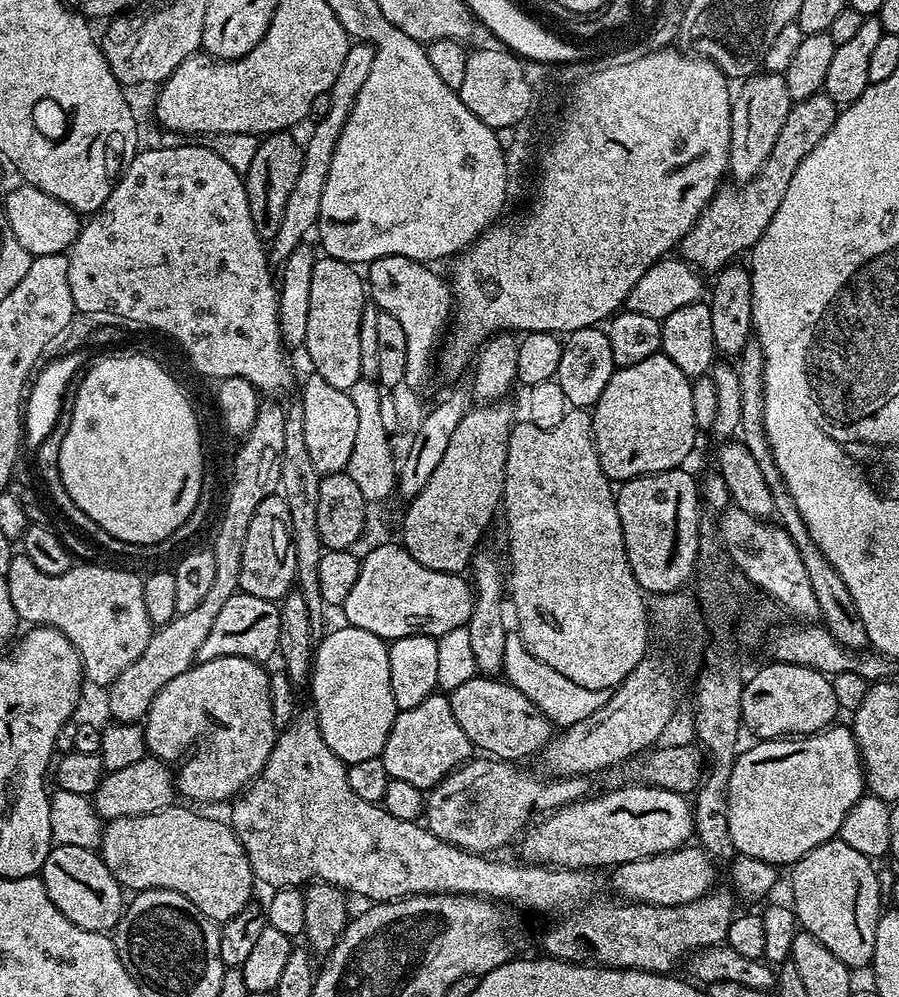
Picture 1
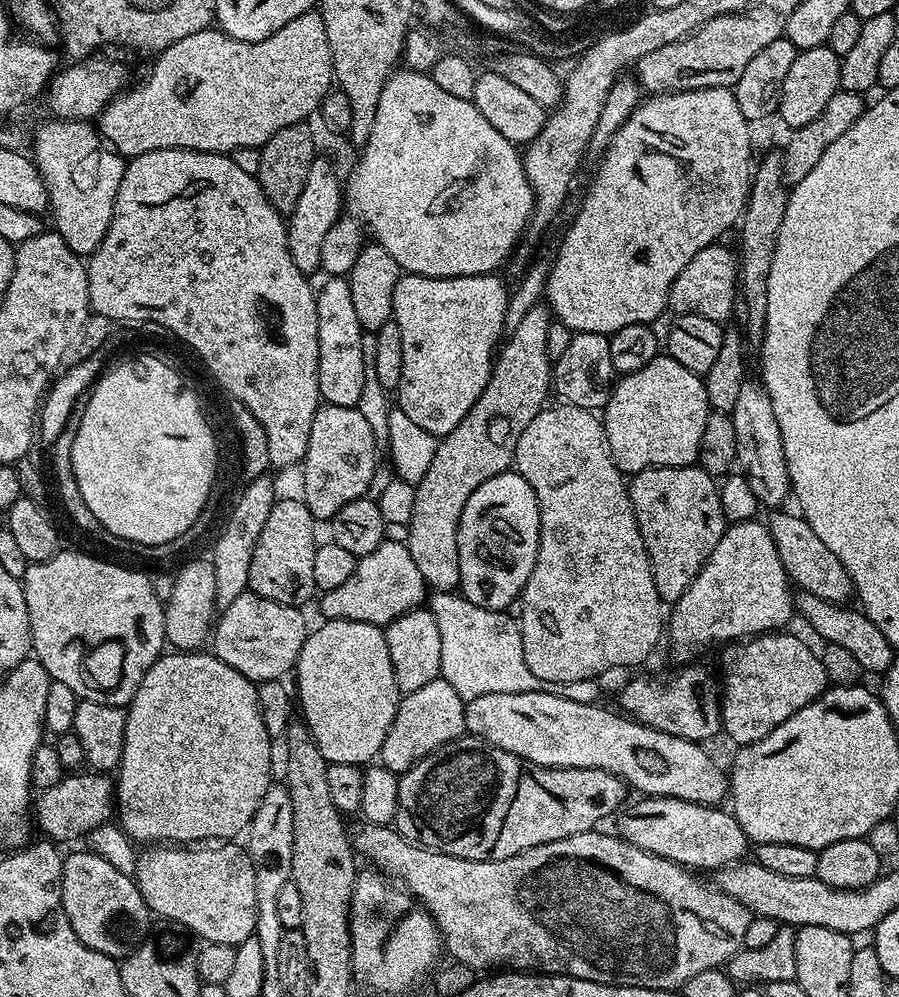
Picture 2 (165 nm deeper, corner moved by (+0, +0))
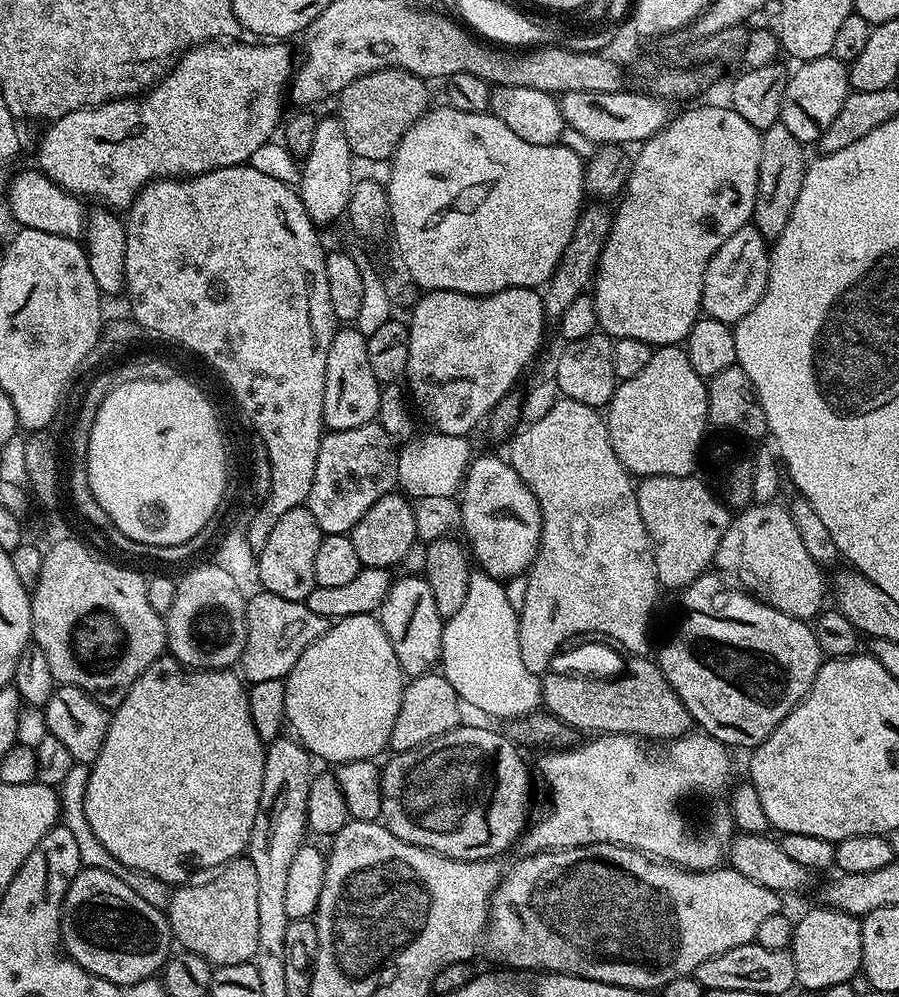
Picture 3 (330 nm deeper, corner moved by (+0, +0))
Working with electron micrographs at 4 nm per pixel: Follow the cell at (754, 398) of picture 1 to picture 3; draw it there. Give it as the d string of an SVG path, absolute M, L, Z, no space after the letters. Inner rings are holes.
M782 123L770 125L762 132L762 158L758 170L758 194L754 202L751 223L764 235L764 239L775 242L782 230L786 230L786 222L790 222L790 214L794 214L794 202L798 202L798 194L802 190L806 159L804 160L805 145L801 144L790 130Z

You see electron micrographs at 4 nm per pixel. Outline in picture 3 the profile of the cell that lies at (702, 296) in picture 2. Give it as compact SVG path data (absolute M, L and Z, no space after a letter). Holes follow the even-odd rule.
M749 223L738 230L738 234L730 234L726 242L710 258L710 266L706 266L704 285L702 286L703 315L710 320L717 320L723 324L734 326L754 306L758 306L768 289L768 265L770 263L770 244L764 239L756 225Z

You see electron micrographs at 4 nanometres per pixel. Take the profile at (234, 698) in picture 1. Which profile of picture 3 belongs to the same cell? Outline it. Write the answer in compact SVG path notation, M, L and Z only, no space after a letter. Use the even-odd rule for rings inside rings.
M165 654L136 679L126 698L111 713L102 750L88 770L88 785L84 795L86 822L90 822L90 830L94 830L98 842L102 842L102 846L106 846L106 850L110 850L110 854L114 854L118 862L150 874L170 886L183 885L187 881L184 879L191 872L200 872L203 868L219 869L245 855L248 843L251 842L255 815L258 814L259 798L262 796L265 749L265 741L258 738L258 730L254 730L254 722L250 718L248 688L235 671L193 670L183 667L171 655Z

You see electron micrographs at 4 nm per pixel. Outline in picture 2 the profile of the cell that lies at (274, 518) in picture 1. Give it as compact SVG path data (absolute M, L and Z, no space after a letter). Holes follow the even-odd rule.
M277 499L275 506L270 510L270 518L266 518L266 526L262 526L262 534L258 534L258 546L254 546L254 558L250 558L249 589L262 598L270 598L270 602L279 604L304 606L312 595L315 597L318 592L314 582L314 554L318 547L316 528L318 528L318 521L310 514L303 499Z

